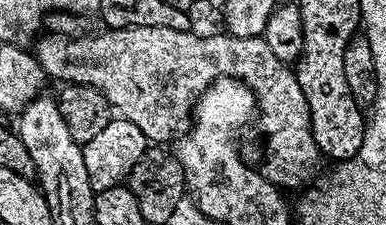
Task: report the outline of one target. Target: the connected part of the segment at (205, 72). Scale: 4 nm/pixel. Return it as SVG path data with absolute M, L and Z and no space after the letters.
M122 28L105 29L101 33L93 34L92 37L67 40L62 40L58 35L45 33L44 39L41 37L35 43L37 46L34 47L34 55L49 79L61 78L61 83L92 86L98 92L102 92L113 111L119 117L130 120L130 124L138 124L138 128L142 128L142 132L152 144L171 143L174 136L187 131L194 103L211 82L217 78L236 78L251 88L253 96L256 97L258 111L254 127L256 126L257 132L260 133L260 146L247 151L247 161L254 164L254 169L267 182L285 191L299 191L315 183L322 155L312 135L310 104L306 104L306 95L302 92L302 84L298 84L295 69L289 63L278 60L278 56L274 56L274 52L262 36L251 38L219 32L220 34L208 34L203 38L196 33L192 30L174 28Z

